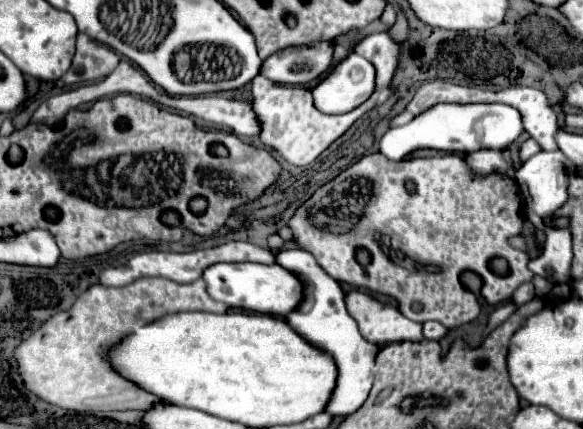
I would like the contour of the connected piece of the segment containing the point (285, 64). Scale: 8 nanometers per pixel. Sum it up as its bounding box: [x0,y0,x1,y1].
[262,41,332,83]

